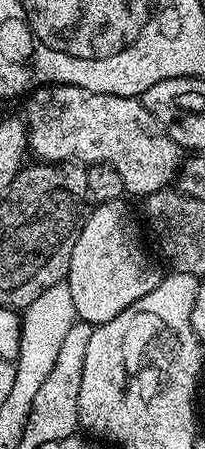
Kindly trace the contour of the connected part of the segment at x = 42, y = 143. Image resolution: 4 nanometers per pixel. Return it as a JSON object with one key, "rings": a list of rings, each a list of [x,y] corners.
{"rings":[[[39,86],[25,99],[26,114],[24,113],[24,121],[26,124],[26,133],[28,135],[28,150],[31,155],[35,154],[35,159],[43,162],[72,162],[75,164],[101,164],[103,166],[111,166],[116,168],[116,172],[120,172],[120,180],[124,180],[124,188],[126,194],[138,194],[137,196],[145,196],[156,192],[157,190],[167,189],[177,179],[178,168],[184,161],[183,147],[176,145],[172,140],[172,136],[166,134],[164,127],[156,120],[156,116],[152,116],[152,112],[148,112],[148,108],[144,108],[144,104],[137,98],[125,98],[124,96],[112,96],[111,94],[101,94],[100,92],[88,92],[79,86]]]}

